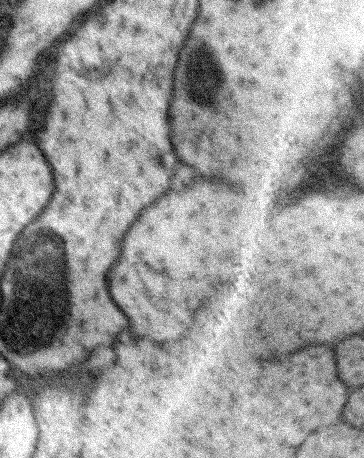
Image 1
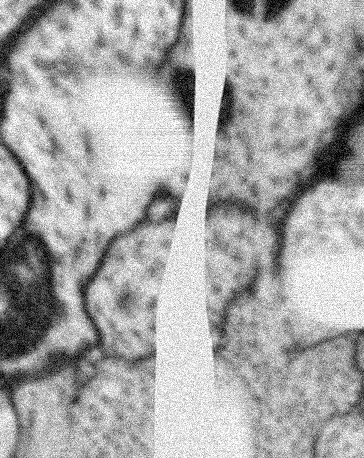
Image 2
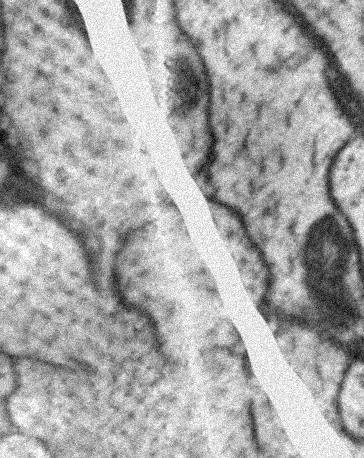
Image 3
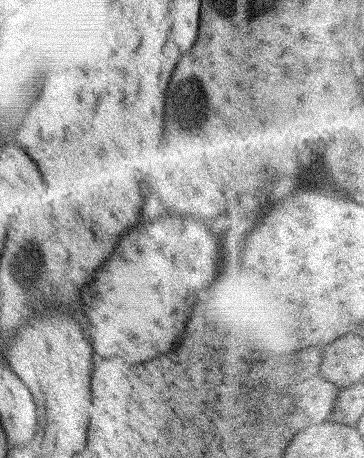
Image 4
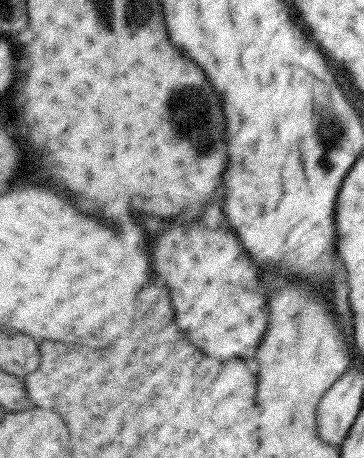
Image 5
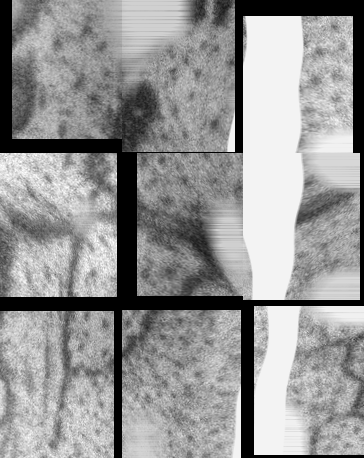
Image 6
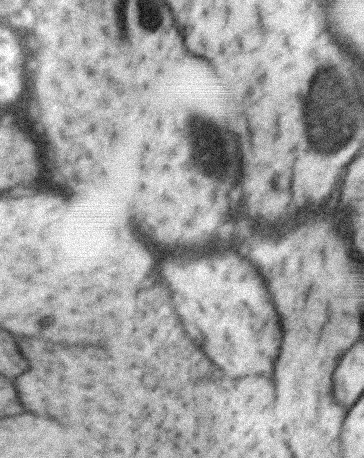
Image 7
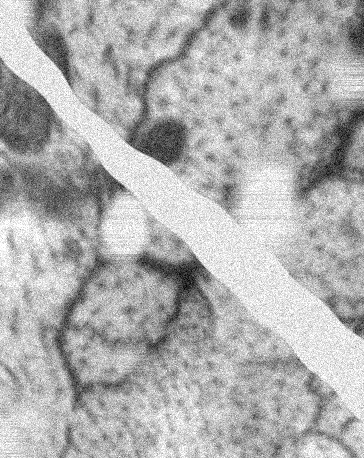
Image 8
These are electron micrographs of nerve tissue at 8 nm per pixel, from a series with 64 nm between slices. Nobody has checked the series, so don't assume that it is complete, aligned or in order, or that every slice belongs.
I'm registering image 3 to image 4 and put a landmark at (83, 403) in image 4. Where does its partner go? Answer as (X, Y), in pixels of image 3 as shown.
(256, 400)

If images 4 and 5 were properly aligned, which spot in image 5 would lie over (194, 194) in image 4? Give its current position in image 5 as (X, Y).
(162, 190)

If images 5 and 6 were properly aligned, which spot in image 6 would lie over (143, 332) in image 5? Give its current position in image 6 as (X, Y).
(192, 343)

